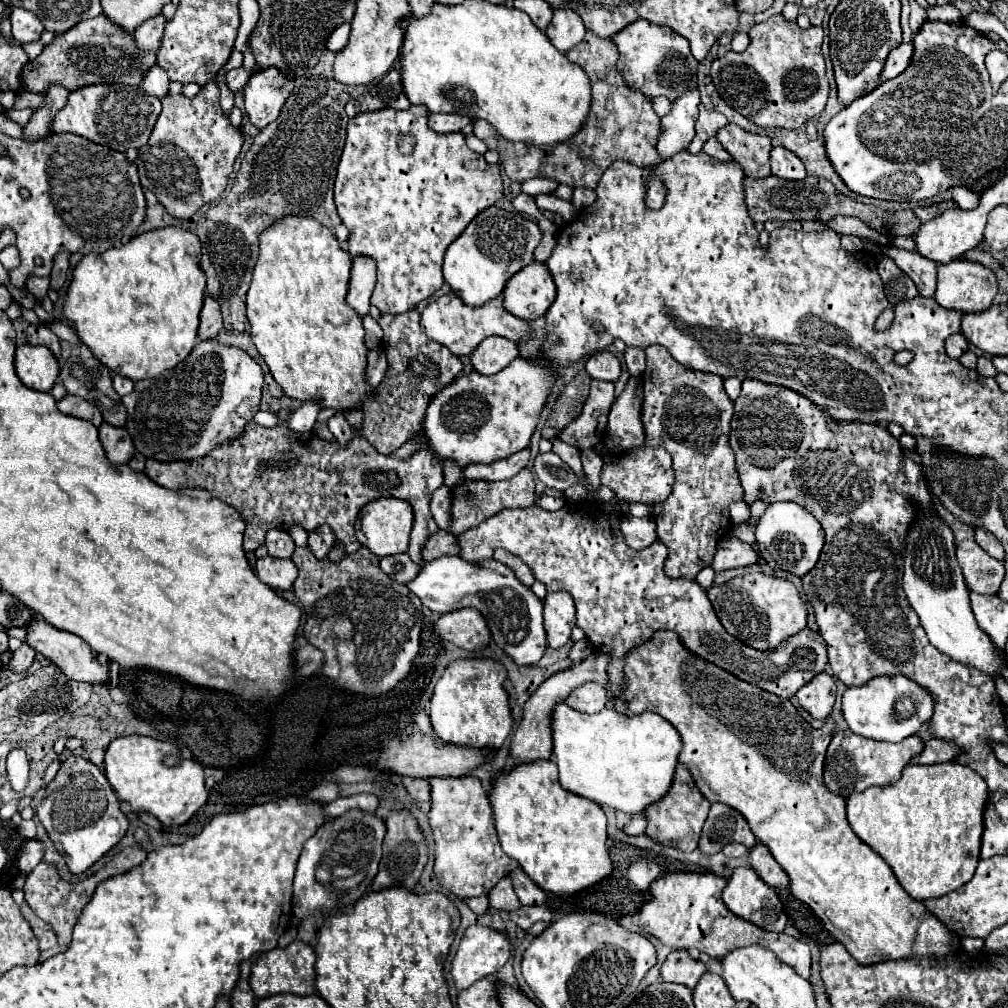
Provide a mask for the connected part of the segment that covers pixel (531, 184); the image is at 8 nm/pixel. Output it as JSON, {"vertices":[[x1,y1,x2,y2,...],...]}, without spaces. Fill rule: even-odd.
{"vertices":[[533,178,521,182,521,192,527,196,537,196,537,194,551,194,559,184,549,180,549,178]]}

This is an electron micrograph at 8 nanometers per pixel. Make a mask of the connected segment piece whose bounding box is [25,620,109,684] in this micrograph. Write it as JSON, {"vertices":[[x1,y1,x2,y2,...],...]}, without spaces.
{"vertices":[[31,620,25,626,25,630,27,630,27,640,25,642,33,650,43,654,47,660,51,660,55,666,59,666,67,678,89,682,89,684,105,684,105,682,109,682,107,666,99,664,97,656,89,650,89,646,85,646,85,642,81,642,81,638,77,638,77,636,73,636,69,632,57,630,55,626,49,626,47,622,41,622,41,620]]}

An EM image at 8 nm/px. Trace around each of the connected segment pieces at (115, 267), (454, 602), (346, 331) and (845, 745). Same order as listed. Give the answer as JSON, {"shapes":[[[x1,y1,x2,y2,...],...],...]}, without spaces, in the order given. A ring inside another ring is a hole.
{"shapes":[[[181,226,149,230,137,234,125,246,107,250,105,254,85,256,73,270,73,282,63,308,63,318,75,324,75,330,85,346,109,368,131,380,155,378,157,374,183,362,199,342,199,312,205,298,205,272,199,266,201,242]],[[443,556,433,562,425,562,417,578,407,584,433,612,445,614,457,608,475,608,487,620,491,636,499,648,503,648,519,666,537,664,547,648,547,634,543,626,543,602,519,582,519,578,497,560,465,562,459,556]],[[283,218,281,222,275,222,273,228,265,230,259,238,259,260,255,264,253,270,253,282,251,288,247,292,247,318,251,322,251,338,259,350,259,354,263,356,265,364,269,366,275,382,283,388,285,396,299,400,299,402,317,402,321,410,325,408,333,408,337,412,347,412,347,410,355,410,355,408,363,408,363,404,367,400,373,400,377,396,375,388,367,382,367,346,365,346,365,328,363,322,359,318,359,314,345,302,347,298,347,290,349,290,349,274,351,274,351,258,349,254,339,246,339,242,335,240,335,234,331,230,327,230,325,226,321,226,319,222,313,222,309,218]],[[851,730,845,732,835,732,827,756,825,756,825,766,823,766,823,782,825,788,847,798,853,792,861,792,869,786,881,786,881,784,893,784,899,776,901,770,907,766,907,762,923,750,923,742,917,734,891,744,891,742,877,742,877,740,867,740,863,736,855,736]]]}

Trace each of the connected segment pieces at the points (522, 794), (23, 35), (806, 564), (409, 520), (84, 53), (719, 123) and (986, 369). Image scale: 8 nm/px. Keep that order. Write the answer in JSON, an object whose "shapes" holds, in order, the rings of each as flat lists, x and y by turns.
{"shapes":[[[525,762,509,772,499,772,491,784,489,802,501,848,519,860,521,868,543,890,565,896,611,874,605,812,589,798,569,794,559,784,555,762]],[[13,6,13,12,11,12,9,20,13,24,13,38,17,42,27,44,27,42,37,42,39,40,41,32,43,32,43,26,41,26,41,20,33,12]],[[793,502,769,504,765,514,755,524,755,538,761,550,761,558,775,572,787,572,795,576,805,576,809,570,813,570,823,550,823,528,819,520]],[[379,498,361,508,359,522,355,524,355,536,373,554,383,558,389,554,407,552,411,528,413,528,413,508,409,502,403,502,399,498]],[[97,16,79,22,63,34,57,34,45,50,25,66,25,90,45,92,51,84,61,84,69,92,91,84,129,84,139,86,143,74,155,64,153,52,143,52,133,46,133,36,117,30,113,22]],[[699,104,699,118,697,118,697,124,695,124,697,134,695,134,693,142,689,144,687,152,689,152,689,154,699,154,699,152,701,152,701,146,703,146,709,138,713,138,713,136,717,134,717,130,723,128,725,124,727,124,727,118,725,118,723,114,719,114,719,112,715,112,715,110,709,110,709,108,705,108,703,104]],[[979,356,979,360,977,360,977,372,983,374,983,376,995,376,997,374,991,358,985,358,985,356]]]}

